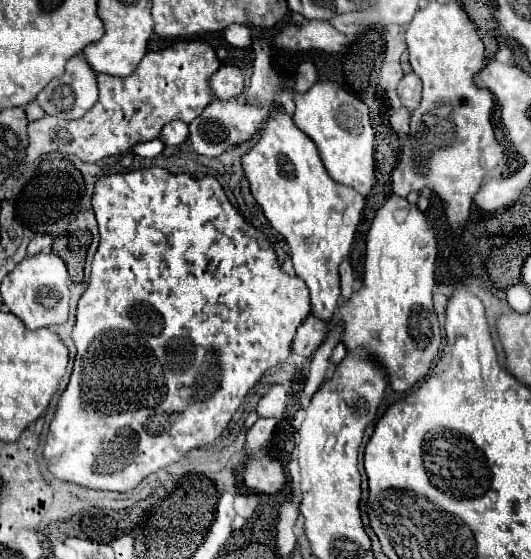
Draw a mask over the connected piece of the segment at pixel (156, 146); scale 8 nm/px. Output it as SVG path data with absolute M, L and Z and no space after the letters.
M151 139L151 141L141 141L133 147L133 153L135 155L141 155L141 157L157 157L159 153L163 151L163 143L159 139Z

